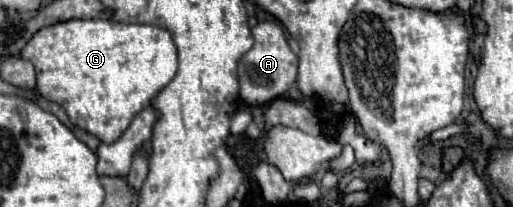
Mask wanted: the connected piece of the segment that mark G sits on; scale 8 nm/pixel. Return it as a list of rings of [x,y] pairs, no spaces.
[[[68,20],[42,28],[20,52],[36,68],[36,88],[46,100],[60,104],[70,122],[104,144],[116,142],[130,126],[134,116],[146,108],[160,90],[174,78],[178,68],[178,54],[168,30],[152,24],[128,24],[112,20]]]

